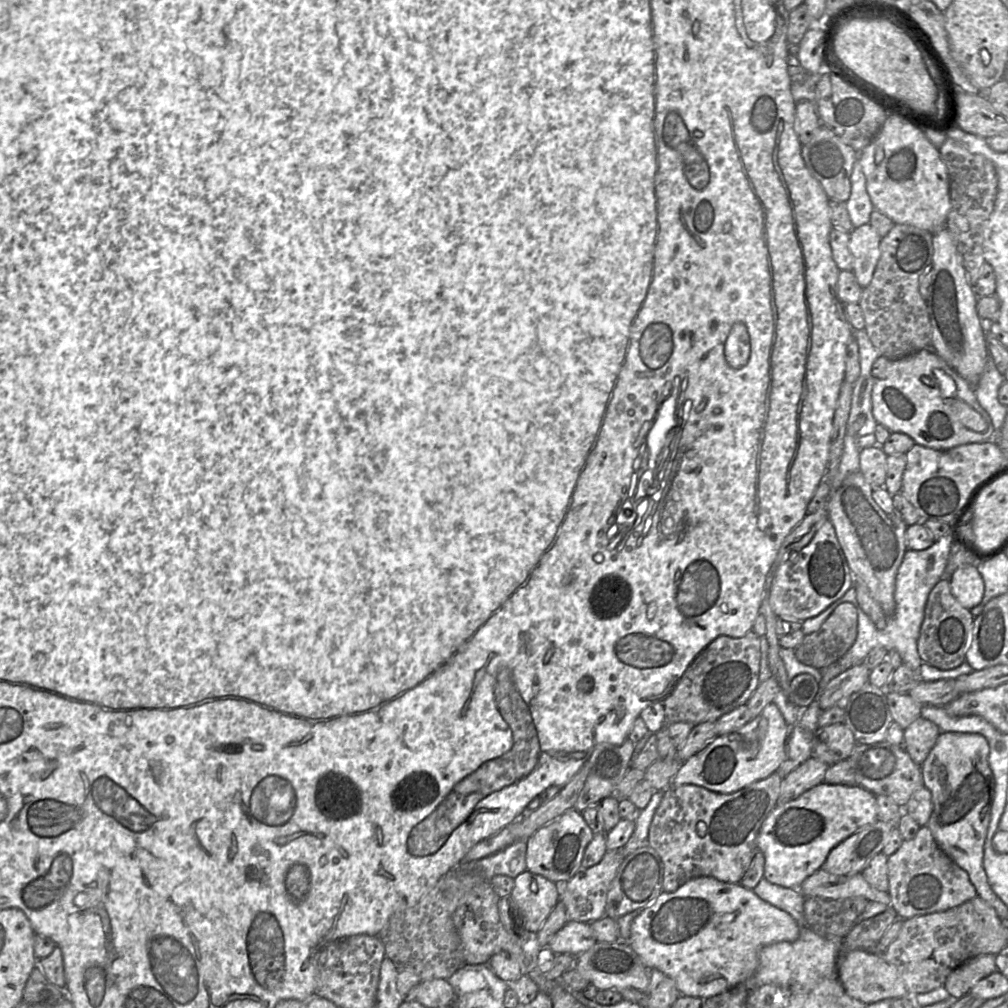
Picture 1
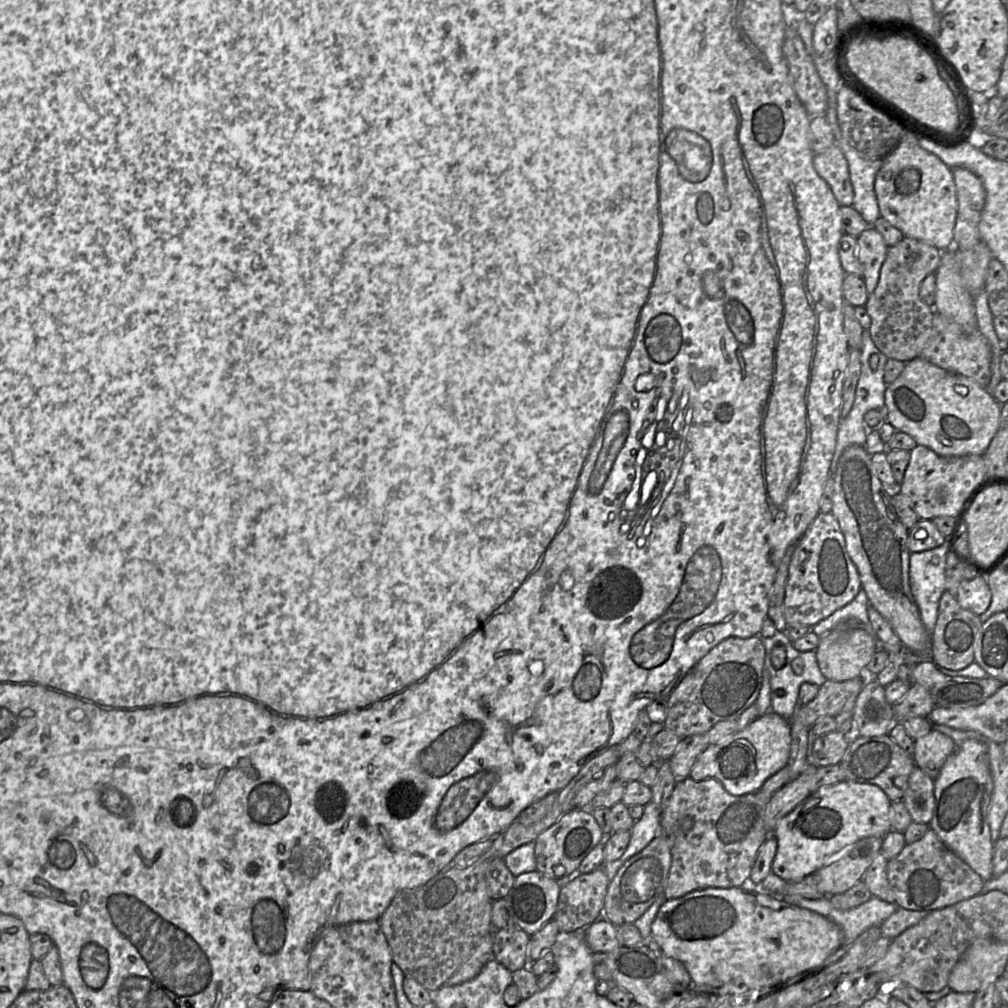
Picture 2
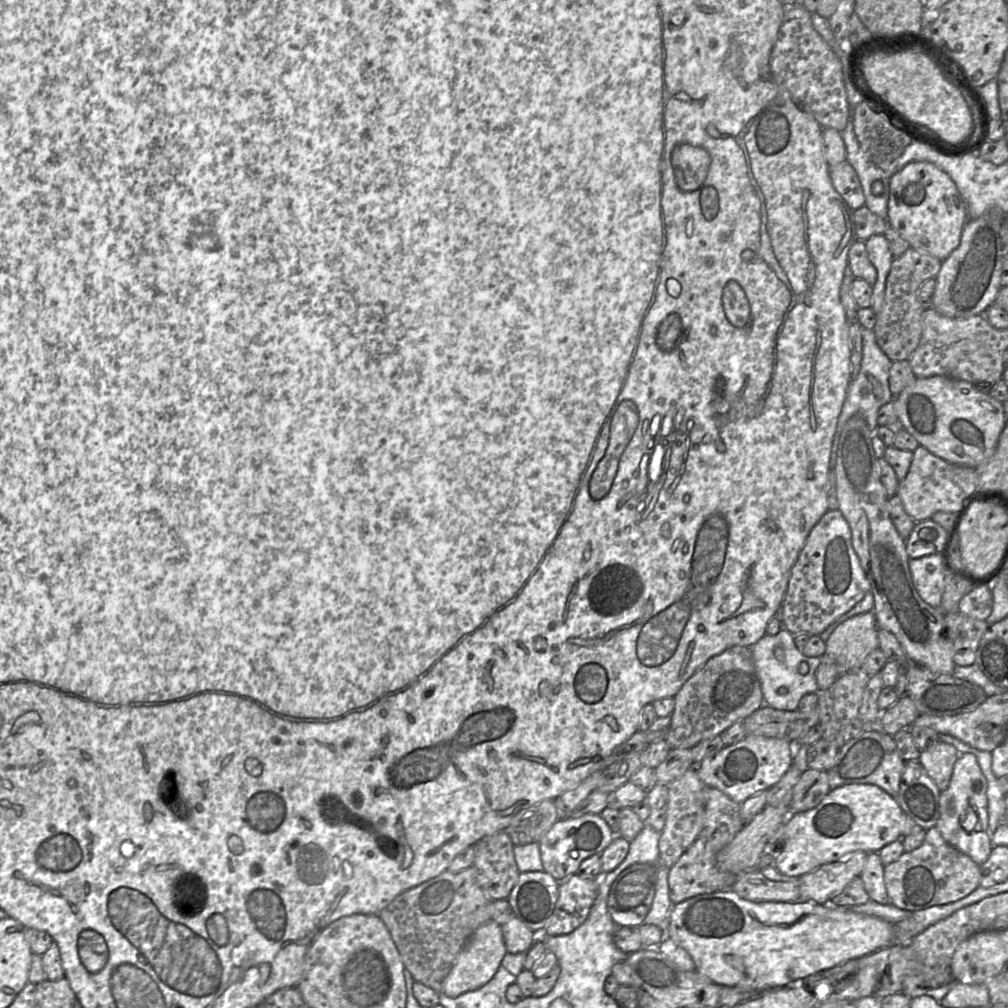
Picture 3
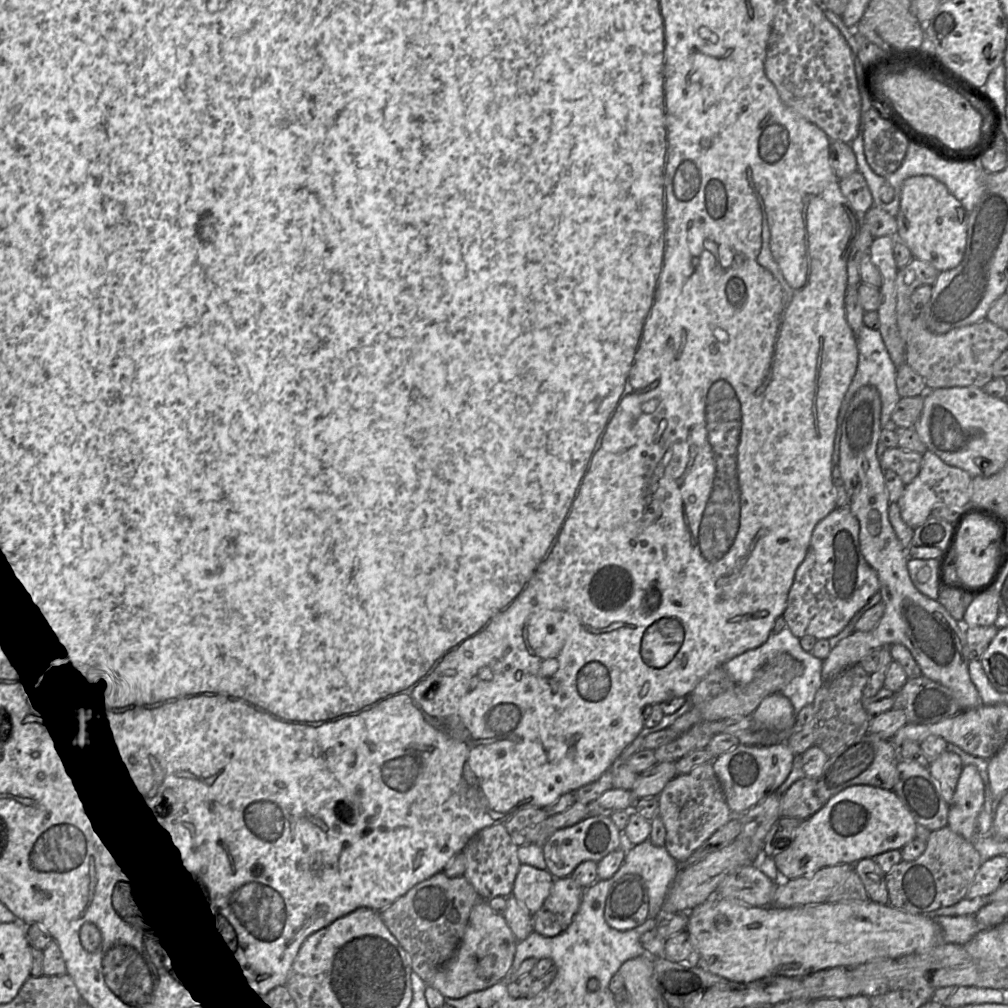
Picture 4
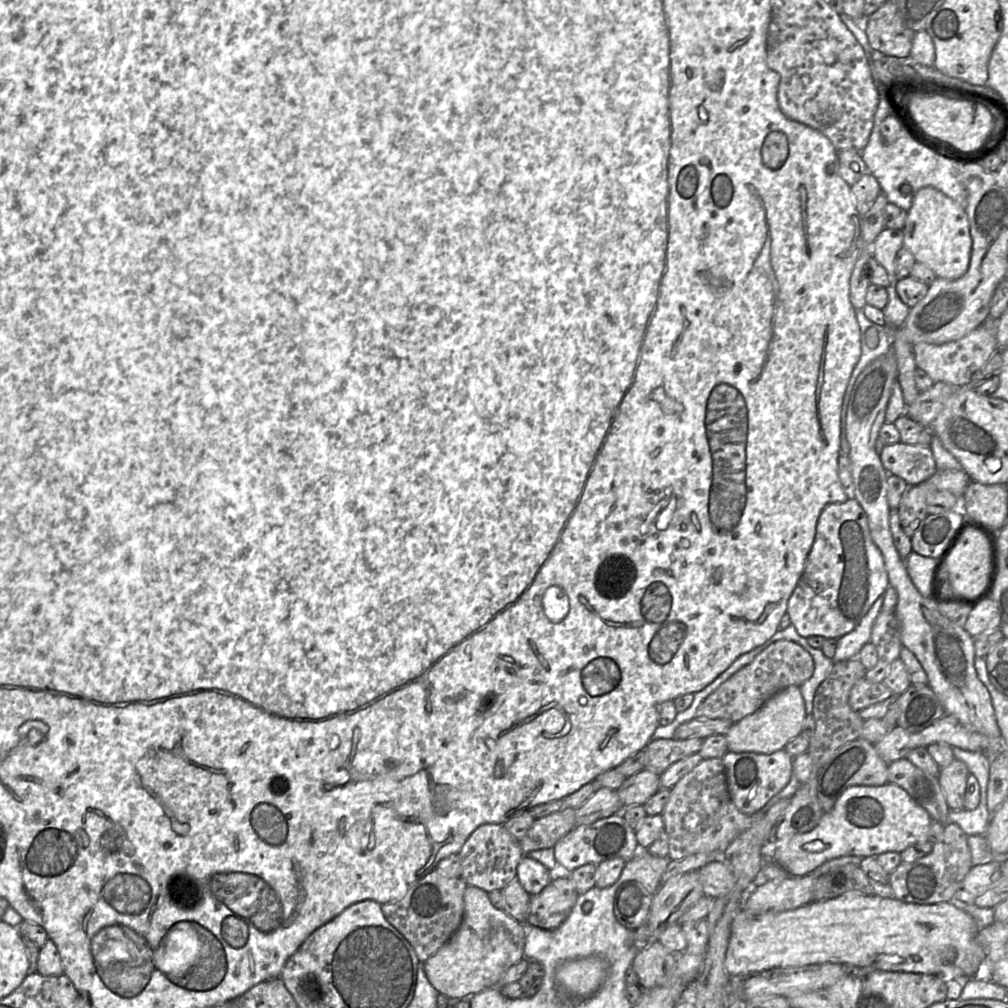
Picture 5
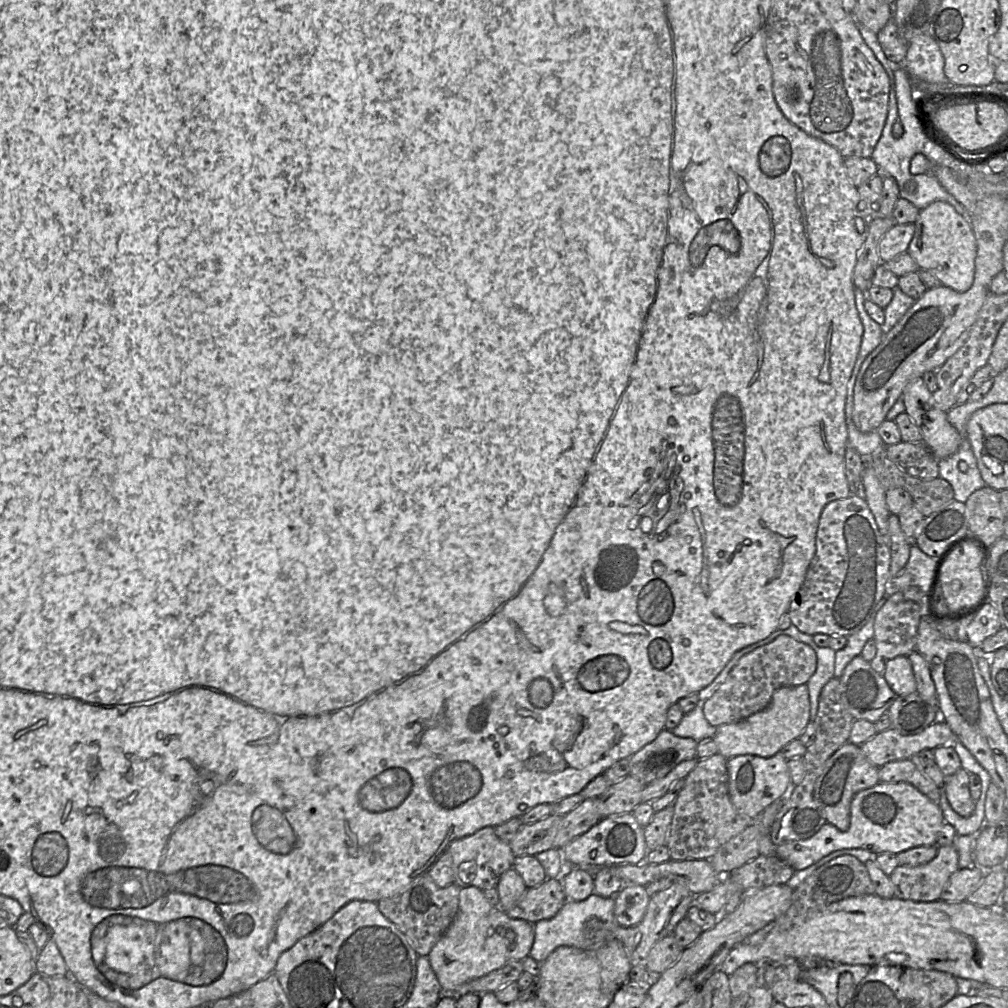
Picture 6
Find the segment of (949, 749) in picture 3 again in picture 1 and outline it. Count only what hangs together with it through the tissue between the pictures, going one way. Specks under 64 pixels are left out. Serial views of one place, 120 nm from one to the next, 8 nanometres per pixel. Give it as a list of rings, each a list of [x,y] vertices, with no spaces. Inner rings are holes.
[[[920,716],[904,729],[904,749],[921,766],[941,732],[934,722]]]

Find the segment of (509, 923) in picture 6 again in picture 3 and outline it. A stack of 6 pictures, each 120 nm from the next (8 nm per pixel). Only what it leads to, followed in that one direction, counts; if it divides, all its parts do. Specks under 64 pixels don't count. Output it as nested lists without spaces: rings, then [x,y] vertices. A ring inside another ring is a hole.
[[[490,919],[470,936],[465,947],[457,956],[455,963],[442,983],[441,993],[450,998],[455,998],[462,993],[479,989],[488,983],[506,955],[507,950],[503,938],[502,926]]]

